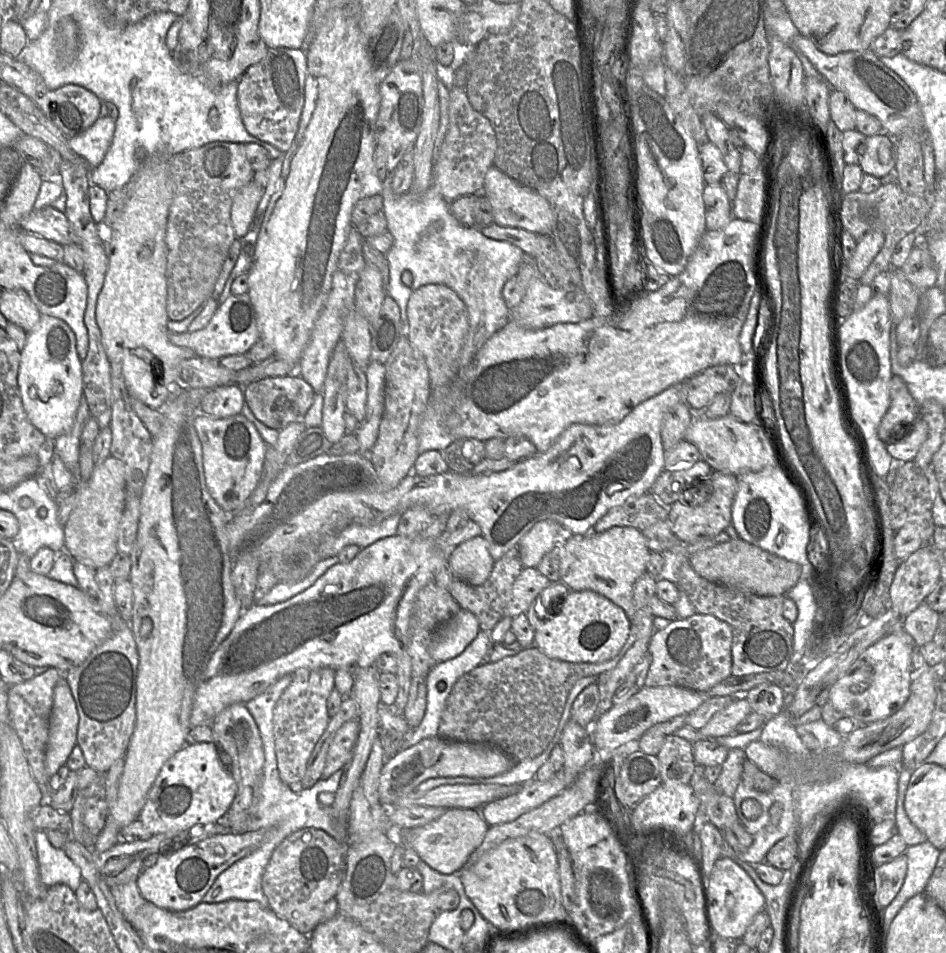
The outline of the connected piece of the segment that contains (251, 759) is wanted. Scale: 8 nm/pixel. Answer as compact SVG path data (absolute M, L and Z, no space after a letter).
M234 703L223 709L211 724L217 741L231 758L230 772L237 783L239 798L246 787L254 788L261 778L264 750L258 726L244 703Z

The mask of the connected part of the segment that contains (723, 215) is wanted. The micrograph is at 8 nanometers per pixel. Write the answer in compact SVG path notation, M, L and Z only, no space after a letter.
M721 183L706 184L703 192L706 230L714 231L727 226L733 218L732 203Z

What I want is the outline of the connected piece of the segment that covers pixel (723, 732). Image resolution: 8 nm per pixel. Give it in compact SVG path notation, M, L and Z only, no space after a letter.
M739 697L715 713L699 732L702 738L718 738L733 734L738 724L751 712L748 700L745 697Z

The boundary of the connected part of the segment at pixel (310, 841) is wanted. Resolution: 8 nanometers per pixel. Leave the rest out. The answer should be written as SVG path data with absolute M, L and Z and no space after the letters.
M302 828L273 851L262 876L262 889L270 908L297 931L308 935L322 921L324 906L336 896L344 872L343 847L321 829Z

